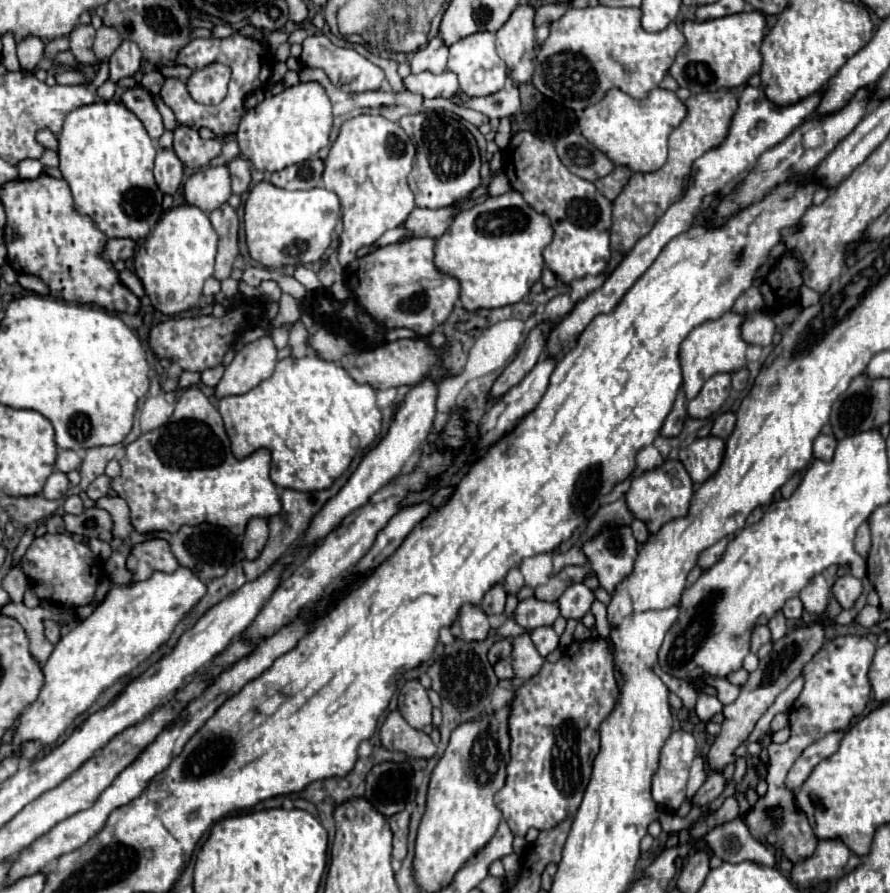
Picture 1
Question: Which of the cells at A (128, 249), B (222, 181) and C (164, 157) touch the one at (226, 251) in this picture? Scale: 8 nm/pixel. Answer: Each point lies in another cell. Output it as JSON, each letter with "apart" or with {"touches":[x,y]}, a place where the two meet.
{"A":"apart","B":{"touches":[219,208]},"C":"apart"}

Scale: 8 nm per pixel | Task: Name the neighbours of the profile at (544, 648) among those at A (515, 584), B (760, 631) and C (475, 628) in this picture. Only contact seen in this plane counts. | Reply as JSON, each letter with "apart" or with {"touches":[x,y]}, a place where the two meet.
{"A":"apart","B":"apart","C":"apart"}

